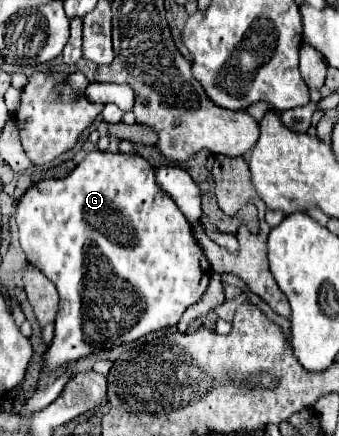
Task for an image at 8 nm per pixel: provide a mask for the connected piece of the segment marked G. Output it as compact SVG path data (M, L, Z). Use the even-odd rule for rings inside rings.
M90 151L82 163L76 165L76 169L62 177L62 179L46 179L46 181L38 181L34 183L20 199L18 203L18 213L16 213L16 221L18 221L18 231L20 231L20 245L26 253L26 259L34 265L38 265L44 275L56 285L58 293L60 293L60 313L56 317L56 335L54 341L50 343L46 357L44 357L44 367L48 371L54 371L56 367L62 367L64 363L72 363L80 357L92 355L92 353L100 353L104 349L112 349L118 347L122 343L130 343L140 339L146 333L164 329L164 327L174 327L182 313L200 301L200 297L204 295L208 281L210 281L210 265L200 249L200 245L194 239L194 233L190 229L190 223L186 221L186 217L180 213L180 209L176 207L176 203L162 195L158 191L158 185L154 181L154 169L152 165L144 159L144 157L136 157L136 155L124 155L124 153L106 153L106 151Z

